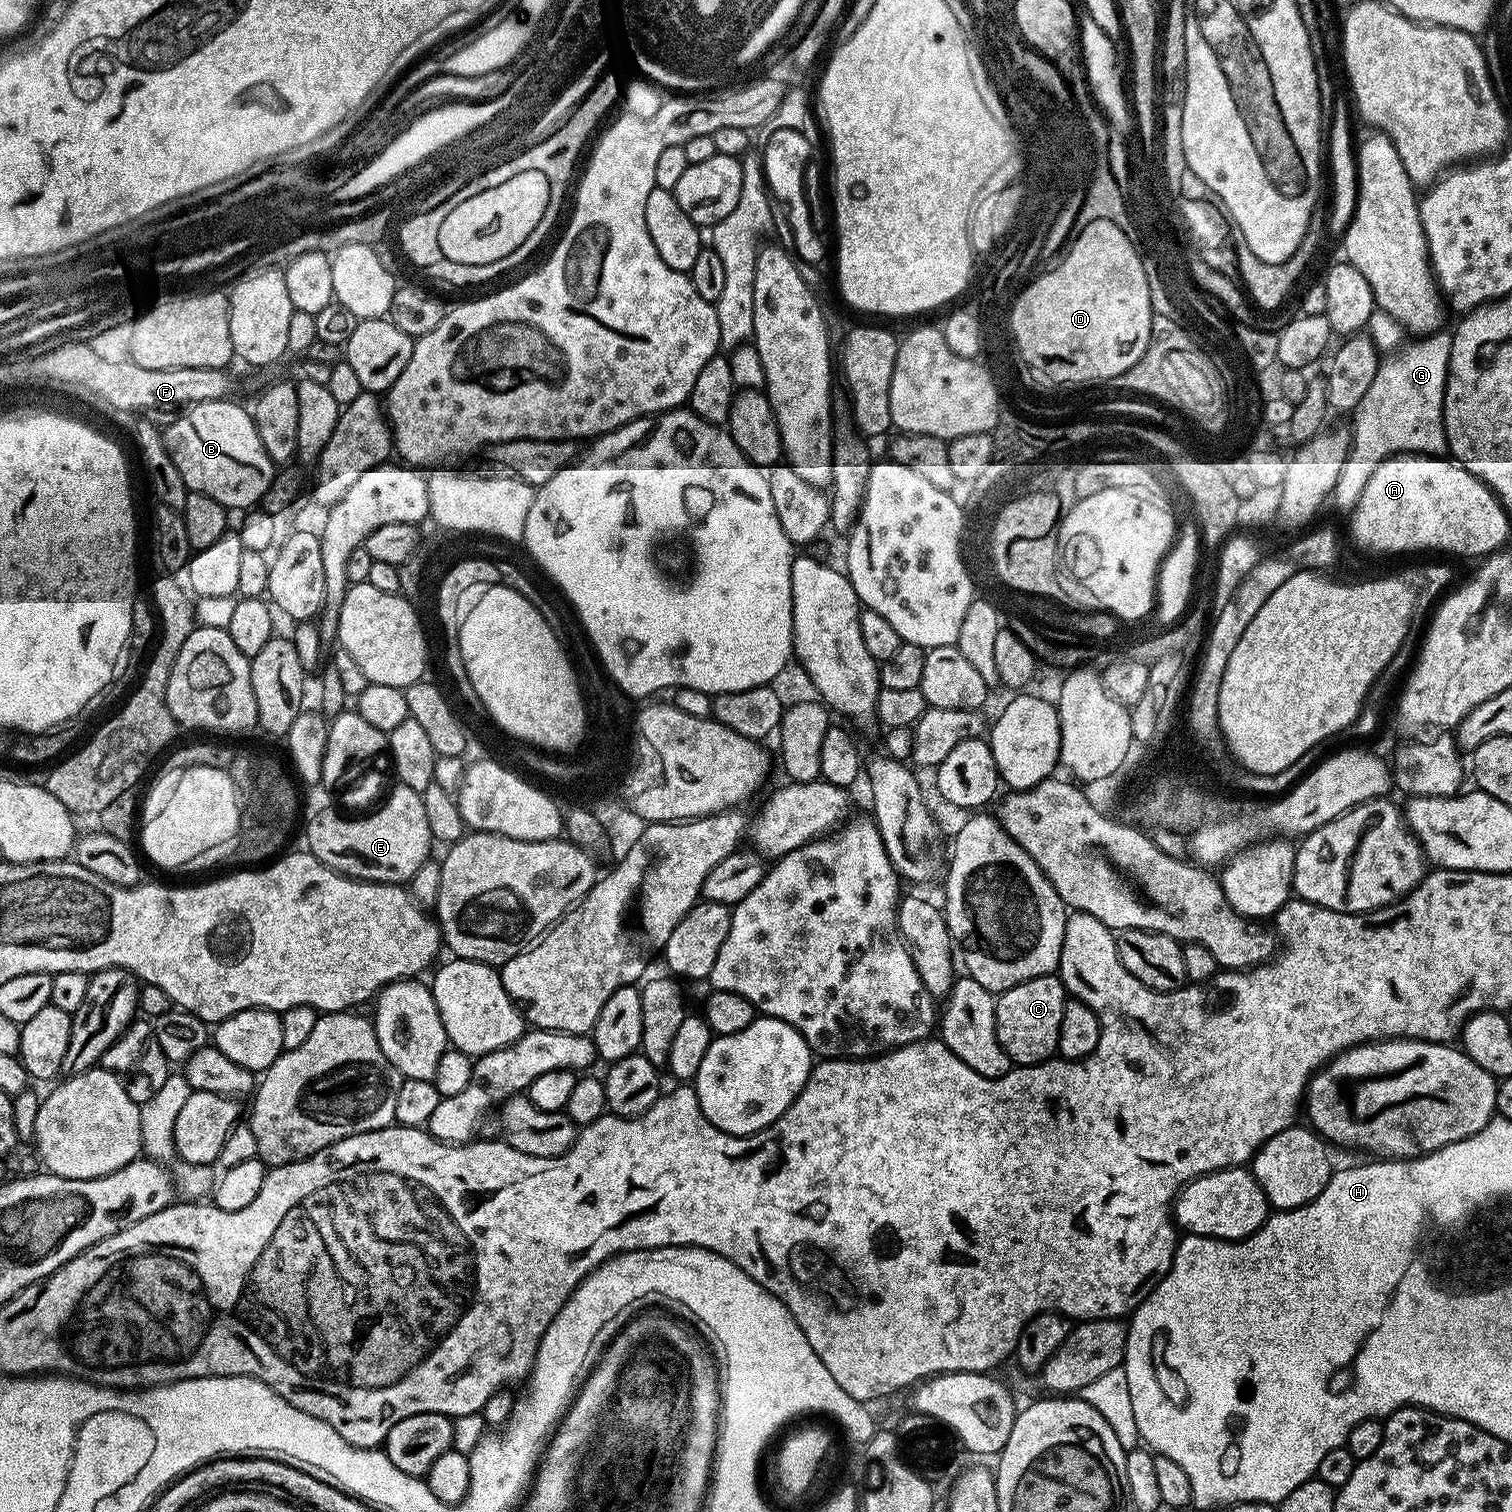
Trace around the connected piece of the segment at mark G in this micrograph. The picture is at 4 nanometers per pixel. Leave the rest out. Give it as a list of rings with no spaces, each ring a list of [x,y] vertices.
[[[1448,330],[1433,332],[1423,338],[1417,339],[1415,342],[1416,344],[1408,347],[1407,345],[1401,346],[1387,358],[1381,359],[1378,366],[1378,374],[1374,374],[1374,382],[1370,382],[1370,390],[1366,390],[1366,395],[1362,397],[1362,402],[1358,402],[1355,412],[1351,413],[1350,420],[1352,420],[1352,428],[1350,427],[1348,457],[1346,458],[1346,462],[1342,462],[1342,474],[1338,474],[1338,482],[1334,486],[1330,497],[1331,503],[1336,503],[1337,510],[1344,512],[1344,514],[1351,513],[1352,509],[1356,507],[1362,490],[1366,490],[1366,482],[1370,482],[1370,474],[1374,474],[1374,470],[1378,470],[1378,466],[1382,461],[1389,460],[1390,457],[1401,454],[1443,457],[1448,452],[1446,430],[1444,429],[1444,395],[1446,394],[1446,382],[1448,381],[1448,363],[1450,362],[1450,350],[1452,349],[1452,332]]]

